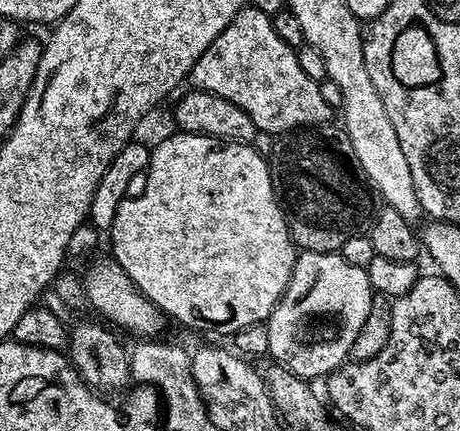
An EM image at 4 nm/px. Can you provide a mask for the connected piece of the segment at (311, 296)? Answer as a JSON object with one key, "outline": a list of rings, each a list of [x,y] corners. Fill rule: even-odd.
{"outline":[[[301,251],[294,262],[286,291],[282,293],[276,308],[265,321],[268,328],[269,357],[277,365],[288,368],[301,378],[325,379],[350,358],[350,349],[356,340],[356,332],[360,332],[364,320],[368,320],[368,312],[374,303],[374,296],[375,293],[370,289],[370,281],[365,270],[356,268],[356,264],[348,264],[348,260],[344,260],[341,253]]]}

